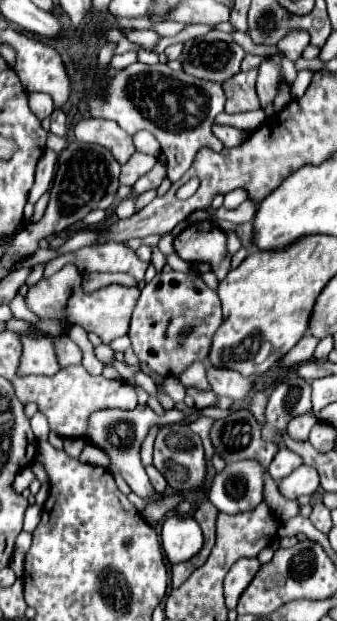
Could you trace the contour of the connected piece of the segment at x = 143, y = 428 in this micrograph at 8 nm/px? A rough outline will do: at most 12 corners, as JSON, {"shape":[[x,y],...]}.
{"shape":[[100,409],[86,439],[108,457],[108,471],[148,497],[154,489],[140,447],[154,425],[184,421],[170,409]]}

